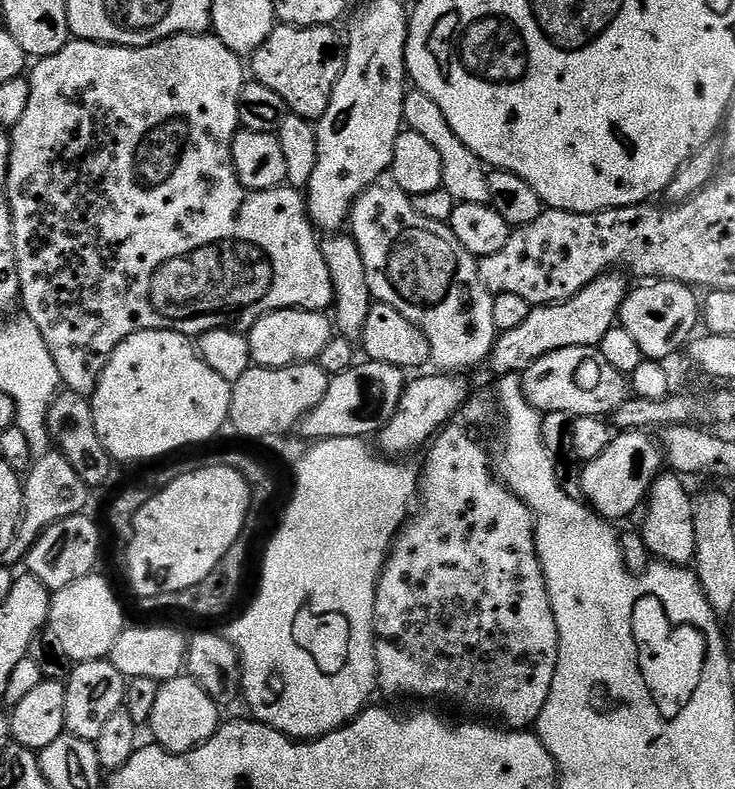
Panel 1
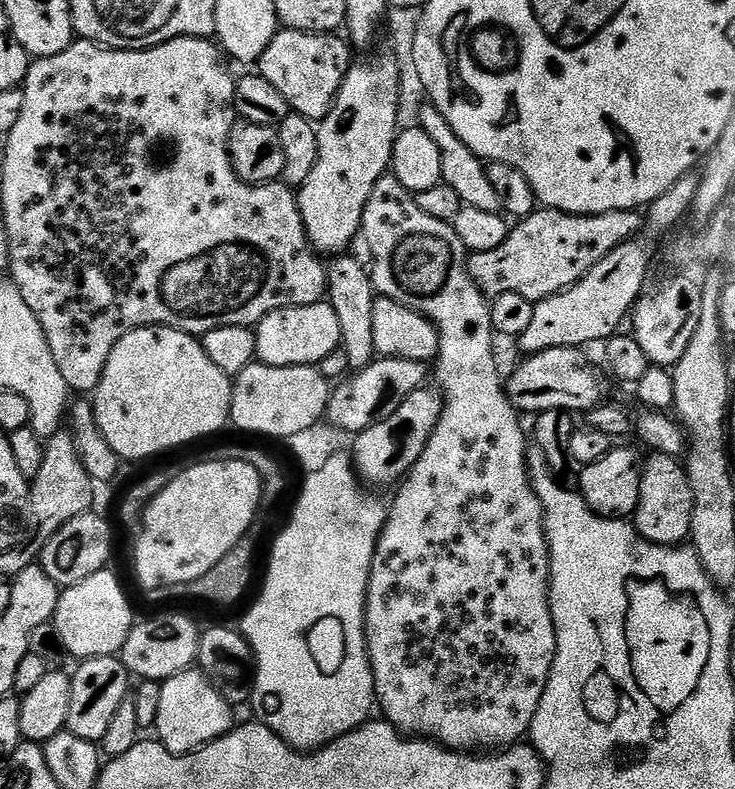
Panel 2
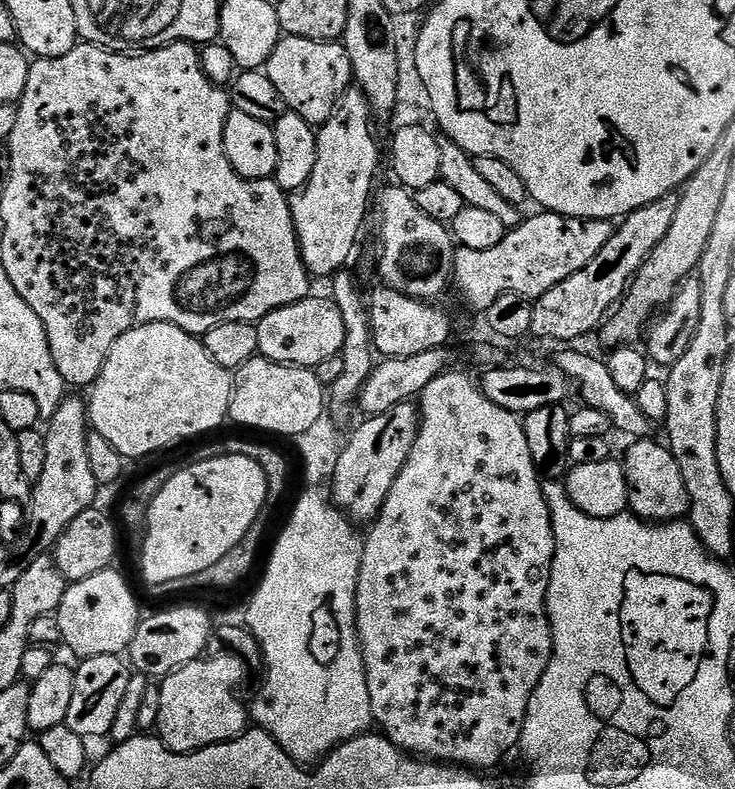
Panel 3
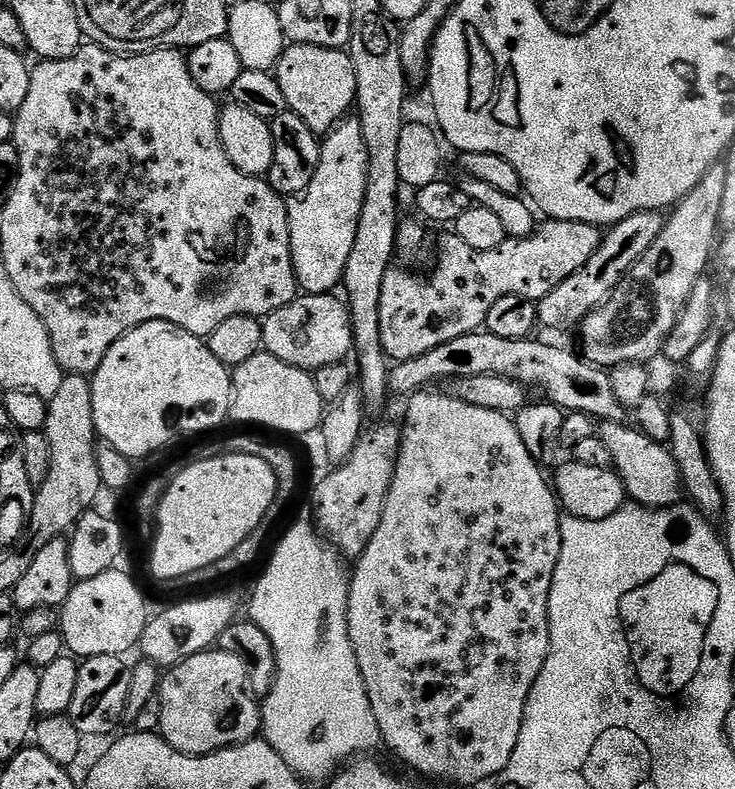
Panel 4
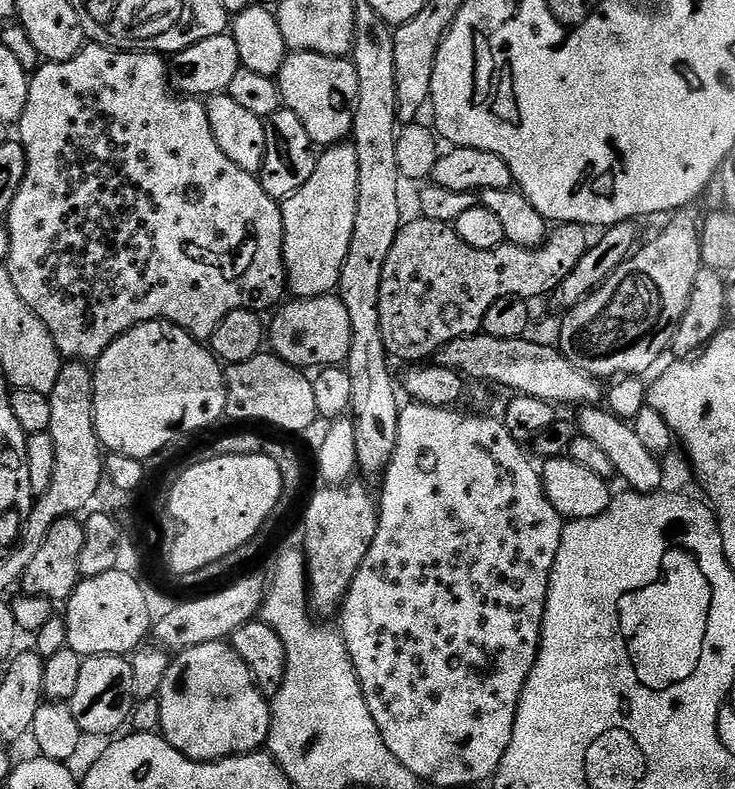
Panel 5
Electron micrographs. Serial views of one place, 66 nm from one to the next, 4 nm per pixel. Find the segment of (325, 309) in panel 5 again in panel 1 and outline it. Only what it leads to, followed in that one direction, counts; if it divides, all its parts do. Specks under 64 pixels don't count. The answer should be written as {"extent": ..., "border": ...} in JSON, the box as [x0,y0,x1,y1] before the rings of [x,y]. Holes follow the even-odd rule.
{"extent":[246,308,334,368],"border":[[[283,308],[262,317],[246,332],[250,354],[257,368],[285,368],[291,364],[319,361],[326,342],[334,335],[334,320],[324,312],[311,312],[301,308]]]}

